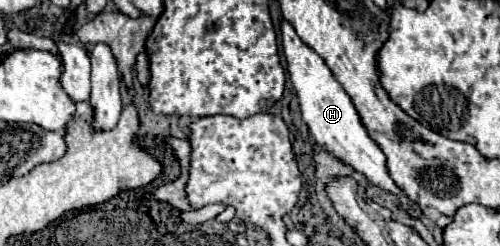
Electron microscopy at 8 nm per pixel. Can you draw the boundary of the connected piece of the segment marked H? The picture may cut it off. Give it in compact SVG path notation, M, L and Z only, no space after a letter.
M282 19L280 23L280 33L282 33L282 49L286 49L286 63L288 63L288 73L290 73L290 81L292 87L298 95L300 101L300 111L302 111L302 119L306 121L312 139L318 145L328 147L328 151L332 155L336 155L338 159L342 159L344 163L352 165L356 171L364 173L368 177L370 183L388 189L394 195L400 195L400 201L404 205L404 209L414 215L420 217L420 211L416 209L416 205L402 193L402 189L392 181L392 177L388 175L386 169L386 157L384 153L378 149L378 145L370 139L370 135L366 133L358 111L352 103L352 99L348 97L348 93L342 89L342 85L334 79L332 71L328 69L328 65L324 63L324 59L310 49L294 31L294 27Z

